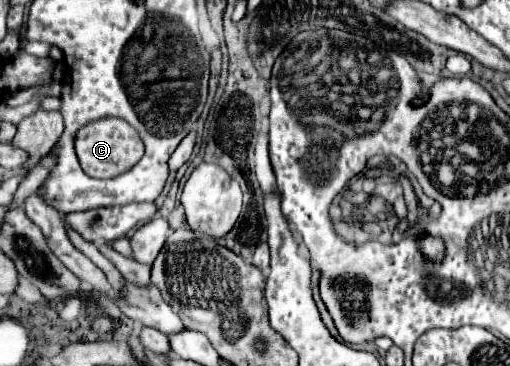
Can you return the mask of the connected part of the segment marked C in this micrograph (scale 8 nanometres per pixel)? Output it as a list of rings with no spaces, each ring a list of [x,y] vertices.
[[[102,119],[78,131],[76,153],[80,159],[80,167],[86,171],[86,175],[96,179],[112,179],[120,173],[126,173],[140,161],[140,157],[144,155],[144,143],[136,129],[122,119]]]

